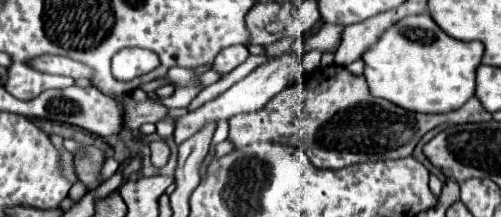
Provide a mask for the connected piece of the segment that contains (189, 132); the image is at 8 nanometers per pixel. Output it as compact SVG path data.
M300 37L296 43L294 43L294 49L292 53L286 53L286 55L280 55L276 59L270 59L266 65L260 65L258 69L254 69L250 75L246 75L242 81L234 83L228 91L224 91L222 95L218 95L216 99L204 103L202 107L198 107L196 111L190 111L188 115L180 117L178 123L176 123L176 131L174 131L174 141L176 145L184 143L186 139L190 139L194 133L198 133L200 129L204 129L204 125L208 123L222 123L222 121L230 121L234 115L242 115L242 113L254 113L256 109L262 109L274 95L278 95L286 85L290 85L296 77L300 77L304 71L302 71L302 55L306 53L306 47L304 47L304 37Z

